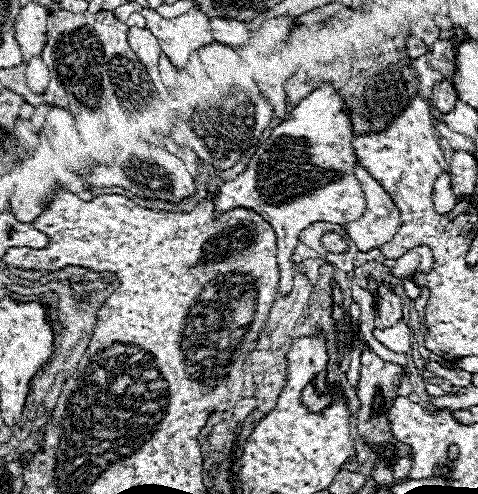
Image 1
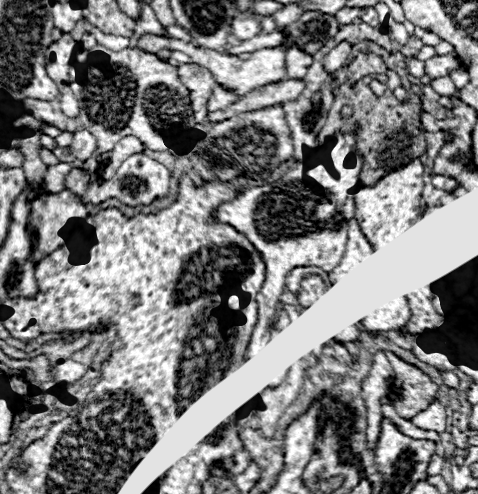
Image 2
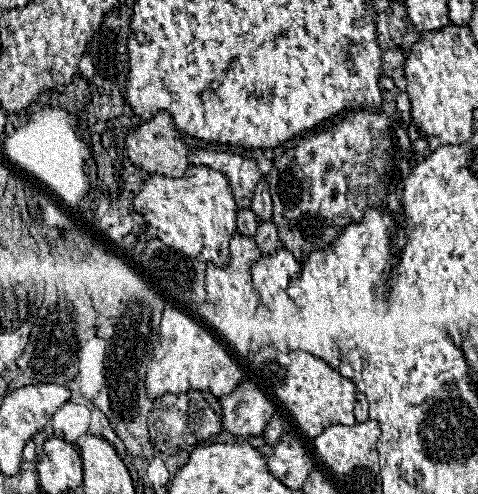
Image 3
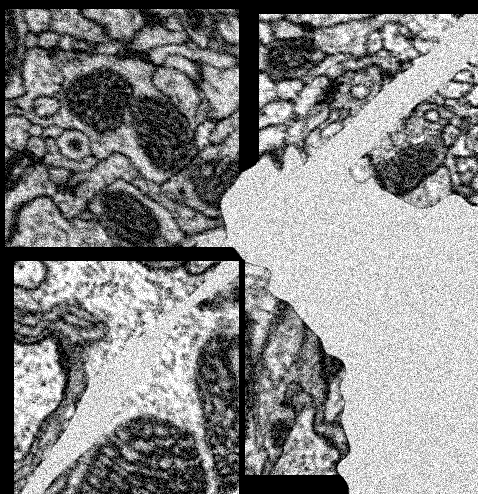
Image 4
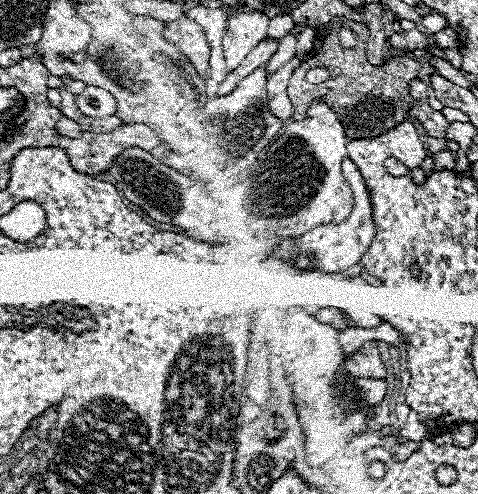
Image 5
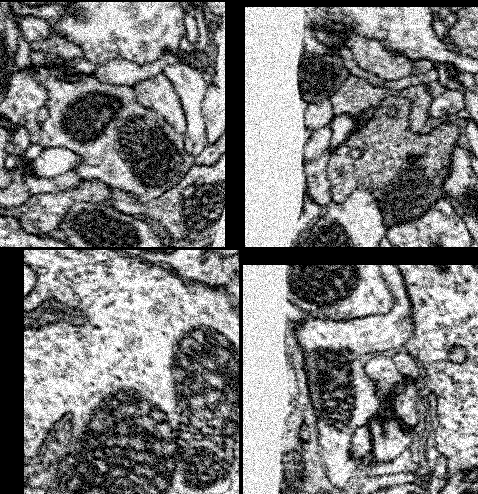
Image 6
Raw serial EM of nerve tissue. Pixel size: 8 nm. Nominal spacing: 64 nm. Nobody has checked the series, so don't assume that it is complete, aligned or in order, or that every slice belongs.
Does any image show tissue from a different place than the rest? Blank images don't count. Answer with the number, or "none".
3

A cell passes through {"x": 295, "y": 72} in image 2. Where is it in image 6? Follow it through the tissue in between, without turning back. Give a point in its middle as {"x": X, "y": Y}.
{"x": 319, "y": 114}

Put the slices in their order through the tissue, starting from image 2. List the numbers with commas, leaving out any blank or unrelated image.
2, 1, 4, 5, 6

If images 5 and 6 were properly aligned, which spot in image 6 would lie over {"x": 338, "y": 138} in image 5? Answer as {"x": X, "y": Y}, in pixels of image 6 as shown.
{"x": 379, "y": 218}

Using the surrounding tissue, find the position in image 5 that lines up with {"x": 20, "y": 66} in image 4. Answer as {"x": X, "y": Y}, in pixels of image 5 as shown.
{"x": 43, "y": 13}

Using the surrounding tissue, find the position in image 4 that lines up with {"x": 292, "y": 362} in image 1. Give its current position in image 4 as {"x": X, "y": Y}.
{"x": 289, "y": 405}

